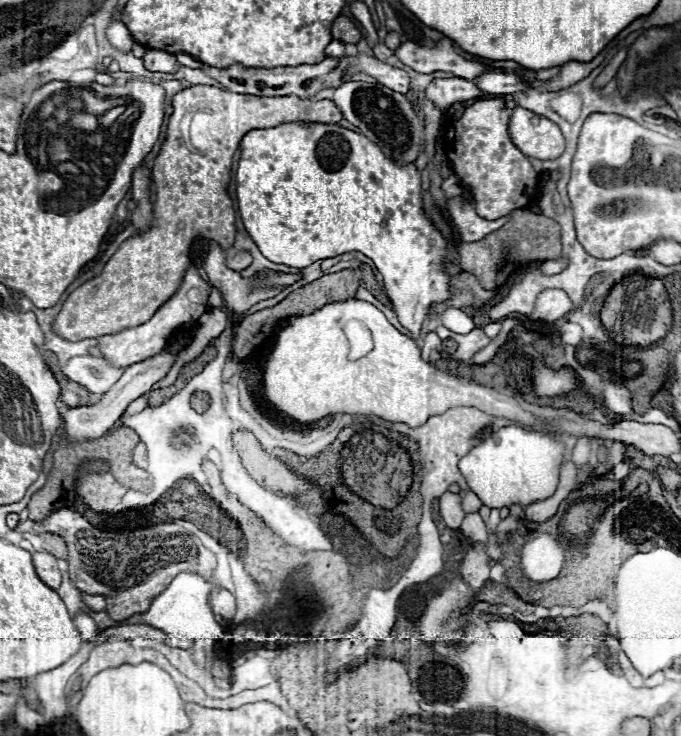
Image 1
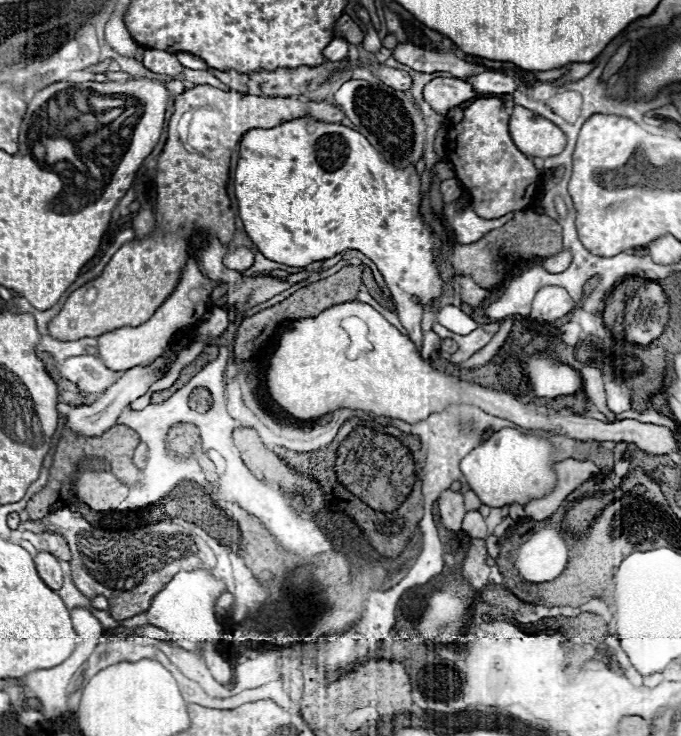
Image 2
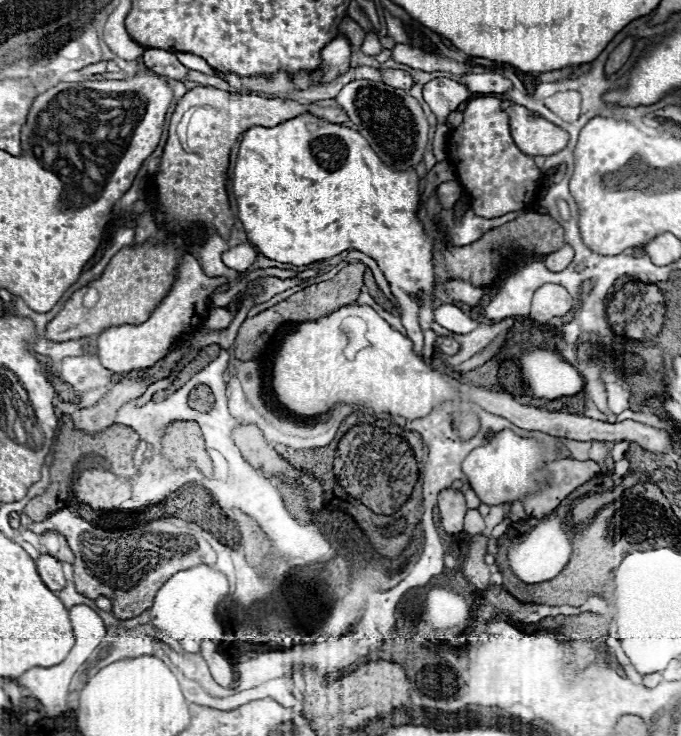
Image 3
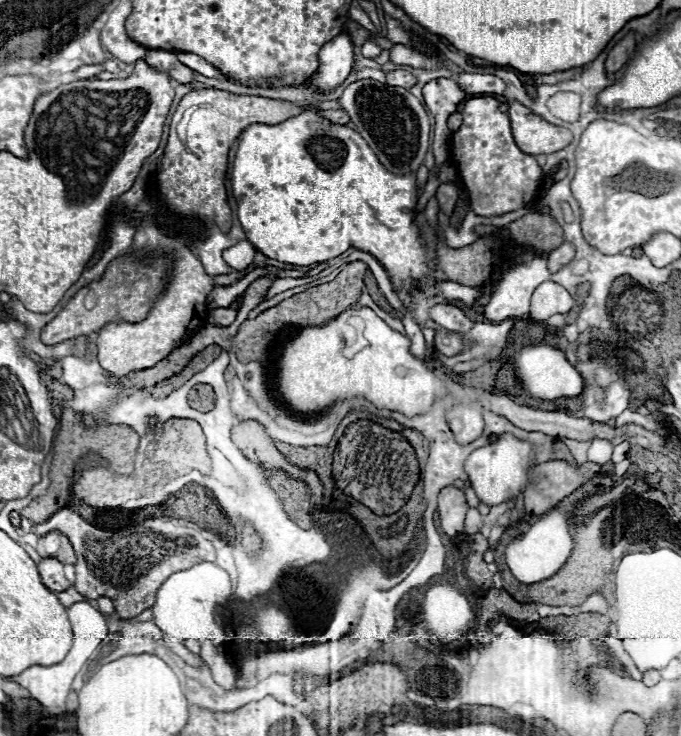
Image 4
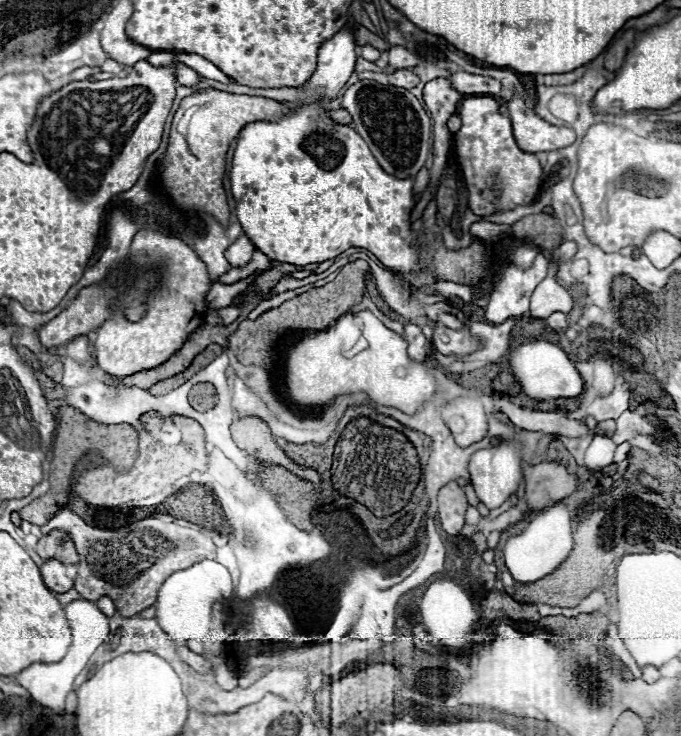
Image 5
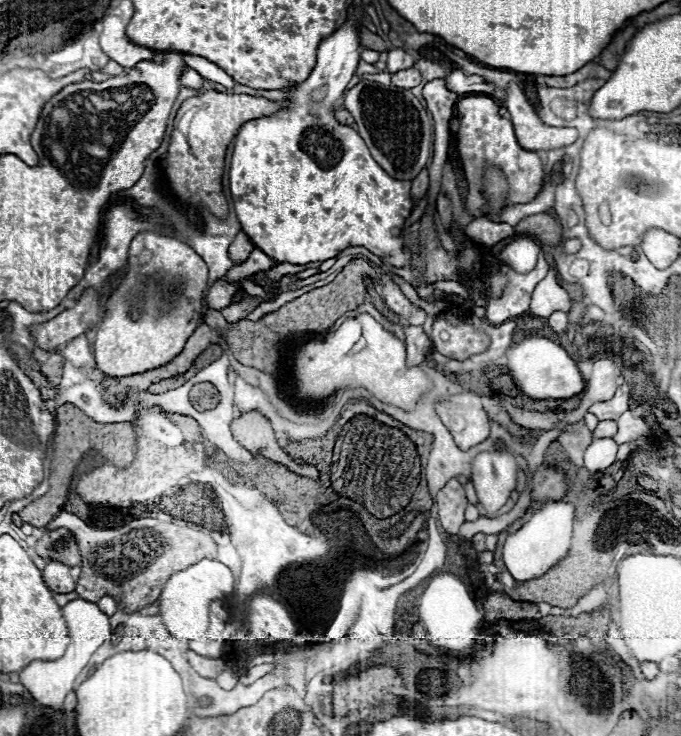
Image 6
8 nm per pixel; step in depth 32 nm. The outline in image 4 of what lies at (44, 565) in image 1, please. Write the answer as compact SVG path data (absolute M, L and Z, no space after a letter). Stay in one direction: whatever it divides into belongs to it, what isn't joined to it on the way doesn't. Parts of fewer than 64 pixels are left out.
M44 558L38 564L42 582L52 590L52 592L64 592L70 588L70 580L64 576L64 564L58 562L56 558Z

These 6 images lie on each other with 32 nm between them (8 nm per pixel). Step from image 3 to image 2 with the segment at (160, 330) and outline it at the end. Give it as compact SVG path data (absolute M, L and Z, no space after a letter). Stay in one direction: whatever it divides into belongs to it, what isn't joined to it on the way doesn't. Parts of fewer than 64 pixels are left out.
M188 256L174 292L158 306L158 310L154 312L154 316L148 322L144 322L140 326L122 326L122 328L116 328L112 332L98 336L98 352L100 352L100 358L106 364L106 368L116 370L116 372L126 372L134 366L150 364L150 360L164 356L172 338L180 330L194 328L200 324L202 316L208 312L208 298L216 286L218 286L218 282L206 278L200 272L196 260L192 256Z

